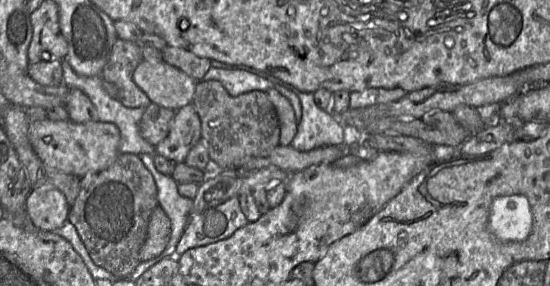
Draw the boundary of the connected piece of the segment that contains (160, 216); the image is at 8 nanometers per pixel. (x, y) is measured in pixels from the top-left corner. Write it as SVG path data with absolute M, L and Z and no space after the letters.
M158 205L149 220L147 237L139 253L140 260L146 261L159 255L167 246L170 235L170 219L163 208Z

